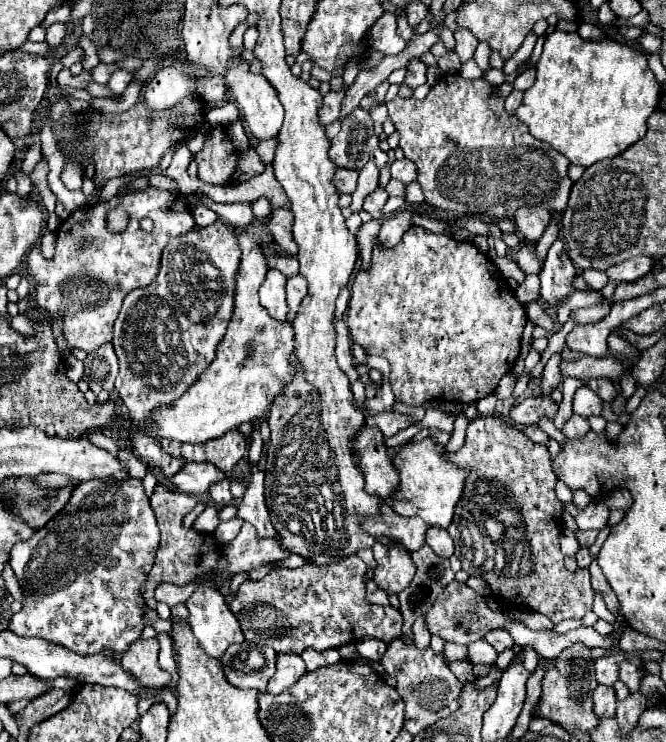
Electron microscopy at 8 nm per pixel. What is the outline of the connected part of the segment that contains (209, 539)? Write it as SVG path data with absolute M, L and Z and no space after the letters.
M157 484L153 496L151 496L151 508L155 512L155 520L161 530L161 542L155 554L155 564L149 576L149 582L145 584L143 598L145 604L153 610L157 600L155 600L155 588L163 582L171 582L177 586L185 586L197 578L213 576L225 570L225 558L221 556L221 546L213 540L213 536L201 534L193 528L183 526L183 518L187 512L195 508L195 496L191 494L179 494L179 492L169 492L165 486Z

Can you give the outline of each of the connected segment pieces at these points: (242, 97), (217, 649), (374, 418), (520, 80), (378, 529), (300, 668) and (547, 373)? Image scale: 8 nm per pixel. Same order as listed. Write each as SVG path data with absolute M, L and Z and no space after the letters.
M241 24L231 38L231 46L233 52L237 54L239 60L233 60L229 64L229 74L227 74L227 84L233 90L233 98L239 104L239 110L243 114L243 120L247 120L249 132L253 138L257 140L267 140L267 138L275 138L277 130L281 128L283 122L283 110L281 110L281 102L277 102L277 92L273 90L273 86L269 86L269 82L265 82L265 78L261 78L261 74L249 74L249 64L245 64L241 60L241 52L243 52L243 32L245 32L245 24Z
M201 588L185 602L185 606L189 610L187 622L193 636L209 656L219 658L229 644L245 640L235 614L225 604L219 590Z
M381 412L381 414L367 414L365 416L369 422L373 422L373 426L379 426L379 430L383 432L383 436L393 436L399 430L409 428L411 424L415 424L411 420L411 416L407 414L399 414L399 412Z
M531 68L531 70L525 70L523 74L519 74L517 78L515 78L515 90L529 90L531 86L533 86L533 82L535 82L535 70Z
M385 504L385 518L365 522L365 530L369 530L369 534L389 534L389 538L401 542L409 552L415 552L425 544L427 524L421 518L399 518L399 514L393 514Z
M277 654L275 666L277 666L277 670L275 670L273 678L269 680L269 688L267 688L273 694L279 694L281 690L293 686L293 682L297 682L297 678L307 672L301 656L297 656L297 654Z
M551 356L545 370L543 370L543 378L541 378L541 392L543 396L551 396L553 388L559 386L561 382L561 374L559 374L559 362L561 362L561 356Z

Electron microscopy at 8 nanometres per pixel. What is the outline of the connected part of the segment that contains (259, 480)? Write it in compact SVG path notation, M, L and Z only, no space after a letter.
M257 464L251 466L251 482L247 484L247 492L239 502L237 518L255 526L261 538L273 538L273 524L269 522L269 512L265 506L265 492L263 492L263 470Z

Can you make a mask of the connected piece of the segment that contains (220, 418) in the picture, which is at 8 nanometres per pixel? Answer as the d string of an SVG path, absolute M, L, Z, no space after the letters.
M249 232L237 234L237 240L241 262L235 278L235 306L227 334L221 338L213 362L181 398L171 404L161 404L135 428L131 428L131 420L123 418L121 424L127 426L127 446L133 444L133 432L145 432L155 440L169 438L183 444L201 444L219 438L243 422L263 418L273 400L281 396L285 382L289 382L289 374L293 374L293 368L289 366L289 356L293 354L293 326L291 322L273 320L257 298L257 278L265 278L269 270L261 244Z

